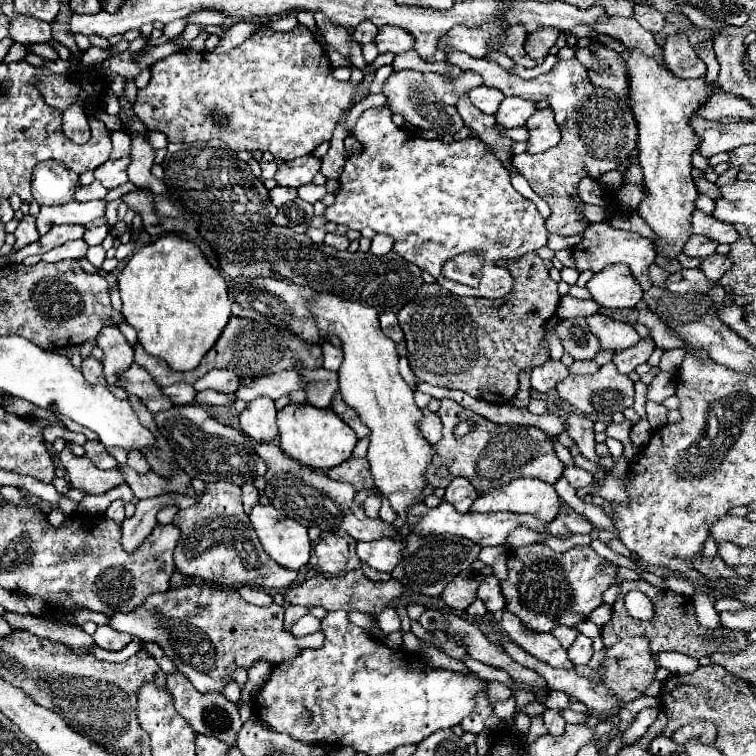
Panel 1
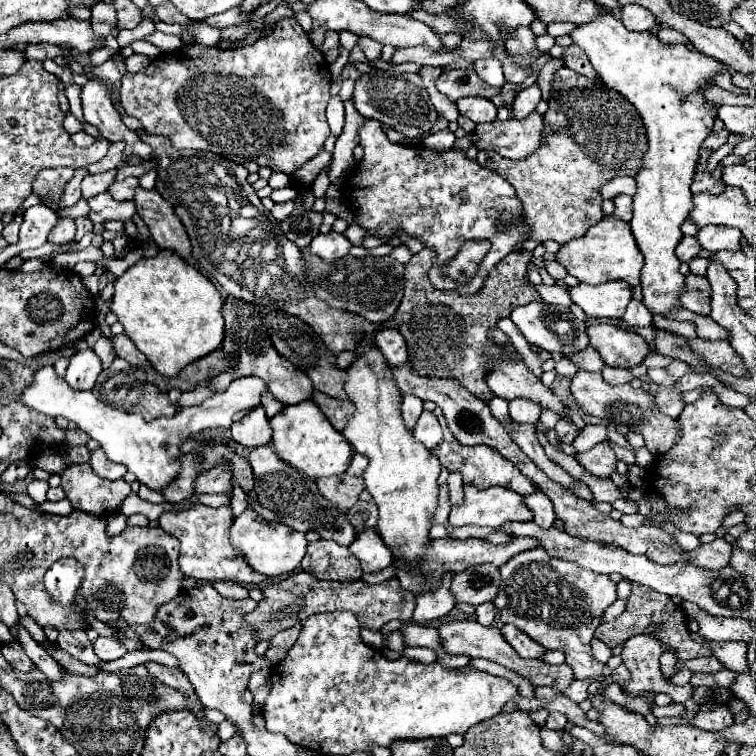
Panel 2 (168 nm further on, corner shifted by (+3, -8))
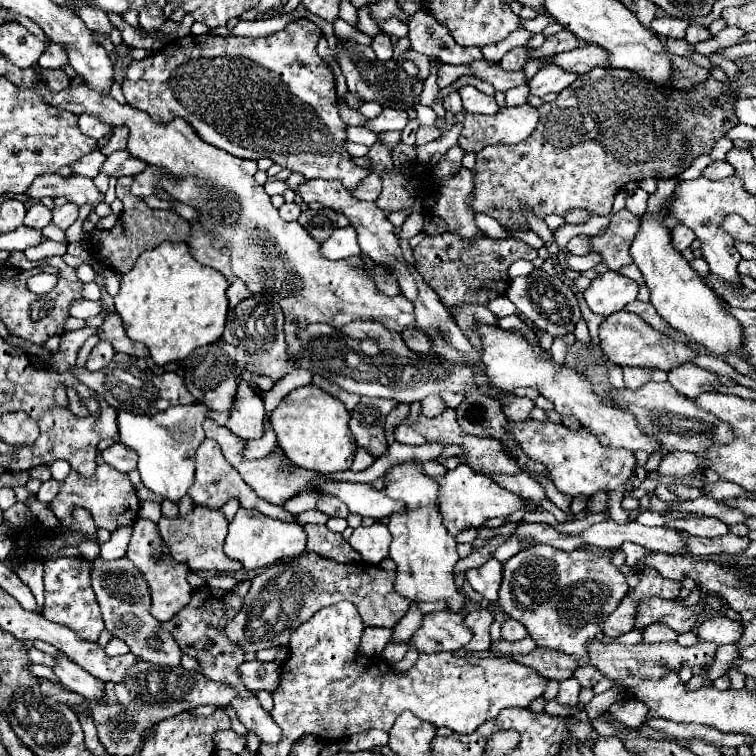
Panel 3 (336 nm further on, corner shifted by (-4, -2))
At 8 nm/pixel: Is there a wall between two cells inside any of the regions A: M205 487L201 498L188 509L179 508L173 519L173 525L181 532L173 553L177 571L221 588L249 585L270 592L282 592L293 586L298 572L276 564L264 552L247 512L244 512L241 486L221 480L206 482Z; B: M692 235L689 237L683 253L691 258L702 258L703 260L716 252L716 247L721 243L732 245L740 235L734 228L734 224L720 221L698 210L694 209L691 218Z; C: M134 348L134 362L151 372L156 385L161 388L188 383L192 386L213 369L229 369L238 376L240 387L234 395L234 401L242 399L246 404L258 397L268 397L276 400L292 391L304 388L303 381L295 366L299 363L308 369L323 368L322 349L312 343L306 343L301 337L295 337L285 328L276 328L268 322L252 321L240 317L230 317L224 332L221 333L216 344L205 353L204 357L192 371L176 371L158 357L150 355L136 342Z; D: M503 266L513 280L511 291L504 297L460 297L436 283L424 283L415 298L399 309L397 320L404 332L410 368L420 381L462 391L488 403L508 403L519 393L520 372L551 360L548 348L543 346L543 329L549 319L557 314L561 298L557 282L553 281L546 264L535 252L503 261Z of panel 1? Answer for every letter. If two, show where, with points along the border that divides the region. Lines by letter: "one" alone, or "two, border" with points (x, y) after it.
A: one
B: two, border (692, 234), (708, 236), (719, 243)
C: two, border (294, 369), (267, 374), (240, 378)
D: one

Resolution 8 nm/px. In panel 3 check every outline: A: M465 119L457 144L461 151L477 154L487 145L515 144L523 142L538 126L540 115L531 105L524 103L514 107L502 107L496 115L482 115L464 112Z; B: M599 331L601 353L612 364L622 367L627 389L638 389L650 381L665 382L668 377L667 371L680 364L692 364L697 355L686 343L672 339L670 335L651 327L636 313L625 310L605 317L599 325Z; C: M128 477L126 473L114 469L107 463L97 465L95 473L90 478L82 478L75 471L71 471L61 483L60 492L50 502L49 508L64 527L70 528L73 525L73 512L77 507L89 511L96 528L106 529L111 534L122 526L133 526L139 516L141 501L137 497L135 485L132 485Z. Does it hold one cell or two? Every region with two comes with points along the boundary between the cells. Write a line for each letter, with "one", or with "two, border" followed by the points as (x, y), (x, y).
A: one
B: two, border (622, 368), (626, 365), (641, 366), (660, 368), (666, 372)
C: one

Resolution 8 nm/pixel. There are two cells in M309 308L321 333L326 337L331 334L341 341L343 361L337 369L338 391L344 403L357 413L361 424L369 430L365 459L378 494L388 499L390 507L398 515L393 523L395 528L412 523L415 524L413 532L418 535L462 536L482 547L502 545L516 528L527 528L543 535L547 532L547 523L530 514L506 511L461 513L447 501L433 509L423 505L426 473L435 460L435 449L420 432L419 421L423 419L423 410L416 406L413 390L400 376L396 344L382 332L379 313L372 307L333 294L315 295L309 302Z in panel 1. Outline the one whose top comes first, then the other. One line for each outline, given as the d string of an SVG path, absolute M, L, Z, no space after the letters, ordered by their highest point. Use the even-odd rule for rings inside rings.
M317 294L309 302L314 314L316 325L326 337L330 334L341 341L343 361L337 369L339 378L339 393L348 408L357 413L361 424L369 430L369 447L366 458L369 463L370 474L379 495L384 495L390 507L396 512L395 528L401 528L407 523L409 512L415 504L421 504L422 492L427 486L426 473L428 467L435 460L435 449L431 443L425 441L420 432L419 421L423 419L423 410L416 406L413 390L402 379L398 369L398 352L394 341L382 332L379 313L372 307L362 306L361 303L342 299L333 294Z
M443 501L440 506L428 509L426 505L415 504L409 512L407 523L415 524L413 532L418 535L446 535L446 536L462 536L468 540L476 542L476 544L486 546L502 545L516 528L527 528L531 532L545 534L547 532L547 523L543 523L537 517L530 514L509 513L506 511L492 513L473 513L471 511L461 513L456 511L450 503Z

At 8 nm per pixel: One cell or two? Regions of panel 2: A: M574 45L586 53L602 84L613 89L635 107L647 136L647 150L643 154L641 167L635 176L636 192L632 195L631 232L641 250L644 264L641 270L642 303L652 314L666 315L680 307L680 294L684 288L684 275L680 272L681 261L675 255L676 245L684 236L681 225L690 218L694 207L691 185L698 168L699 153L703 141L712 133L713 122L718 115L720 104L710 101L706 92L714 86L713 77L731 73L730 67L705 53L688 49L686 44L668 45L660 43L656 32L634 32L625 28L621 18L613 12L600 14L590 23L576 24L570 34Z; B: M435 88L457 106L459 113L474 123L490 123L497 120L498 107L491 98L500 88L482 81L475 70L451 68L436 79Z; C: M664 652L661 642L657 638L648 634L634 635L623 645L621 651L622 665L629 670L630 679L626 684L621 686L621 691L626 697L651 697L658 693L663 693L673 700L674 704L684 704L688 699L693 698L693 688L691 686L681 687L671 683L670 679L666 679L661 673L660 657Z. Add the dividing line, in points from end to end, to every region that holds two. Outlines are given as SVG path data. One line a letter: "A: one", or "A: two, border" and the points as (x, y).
A: one
B: two, border (490, 99), (485, 96), (467, 95), (461, 97), (456, 104)
C: one

